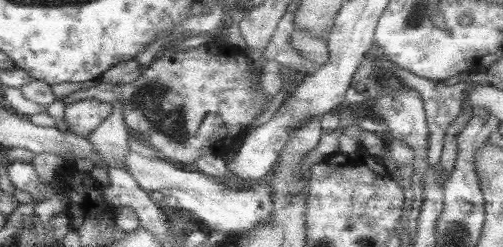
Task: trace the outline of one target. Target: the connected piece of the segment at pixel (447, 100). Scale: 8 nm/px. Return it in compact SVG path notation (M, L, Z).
M394 64L394 73L407 87L416 90L422 98L429 129L427 160L435 167L442 155L444 136L447 128L461 112L464 93L461 85L444 85L443 82L429 80Z

